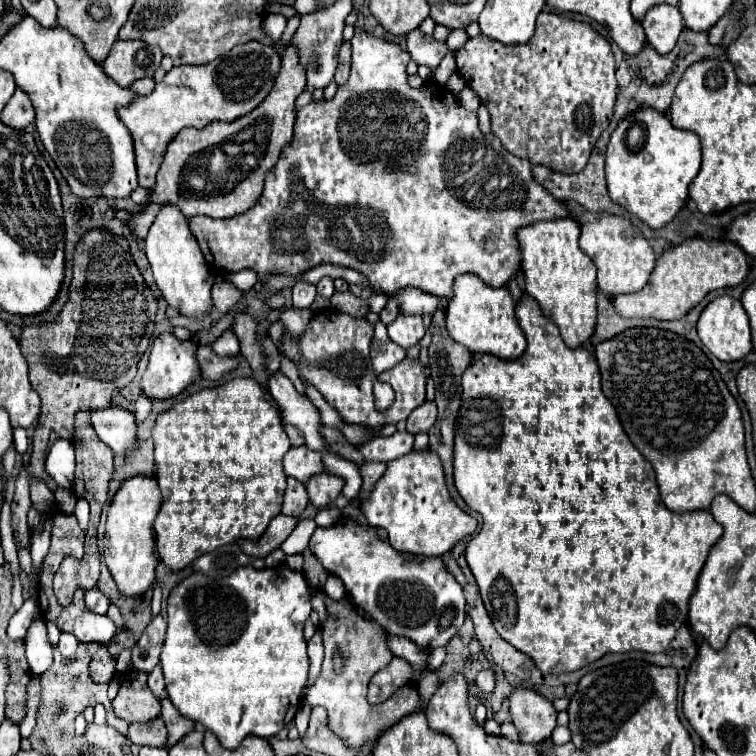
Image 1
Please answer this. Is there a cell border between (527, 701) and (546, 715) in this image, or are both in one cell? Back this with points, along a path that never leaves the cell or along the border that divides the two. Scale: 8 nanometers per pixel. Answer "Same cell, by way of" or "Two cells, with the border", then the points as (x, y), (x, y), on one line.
Same cell, by way of (538, 708)

